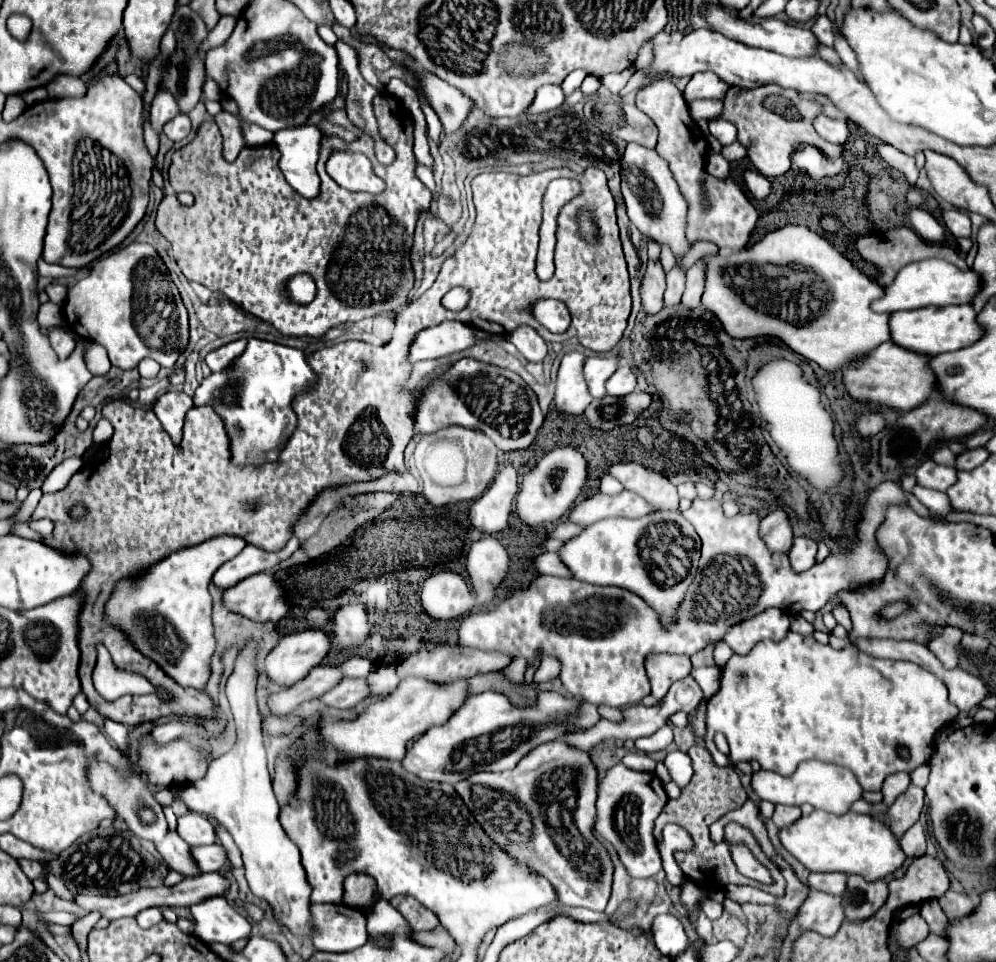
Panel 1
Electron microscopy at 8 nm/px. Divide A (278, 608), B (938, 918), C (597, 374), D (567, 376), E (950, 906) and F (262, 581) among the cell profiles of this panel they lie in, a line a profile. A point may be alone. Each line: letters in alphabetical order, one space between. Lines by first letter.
A F
B
C
D
E

